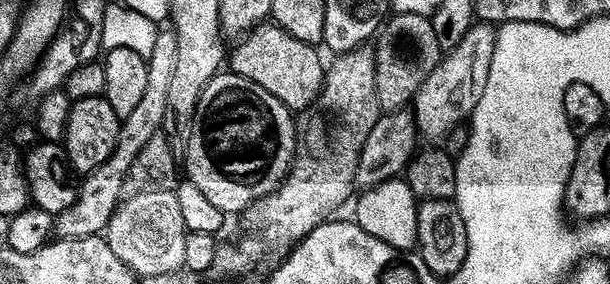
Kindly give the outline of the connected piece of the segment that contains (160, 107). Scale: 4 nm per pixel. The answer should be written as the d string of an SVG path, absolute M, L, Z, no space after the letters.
M158 30L153 52L147 57L149 72L147 73L147 87L139 105L135 106L130 115L120 120L121 129L117 134L115 145L107 157L91 173L92 178L101 179L101 185L107 189L107 201L110 208L117 207L123 202L121 190L123 181L129 176L131 164L135 157L143 150L143 145L151 141L162 130L161 126L167 123L169 115L169 90L171 89L171 77L175 77L175 61L177 60L177 37L172 30Z

